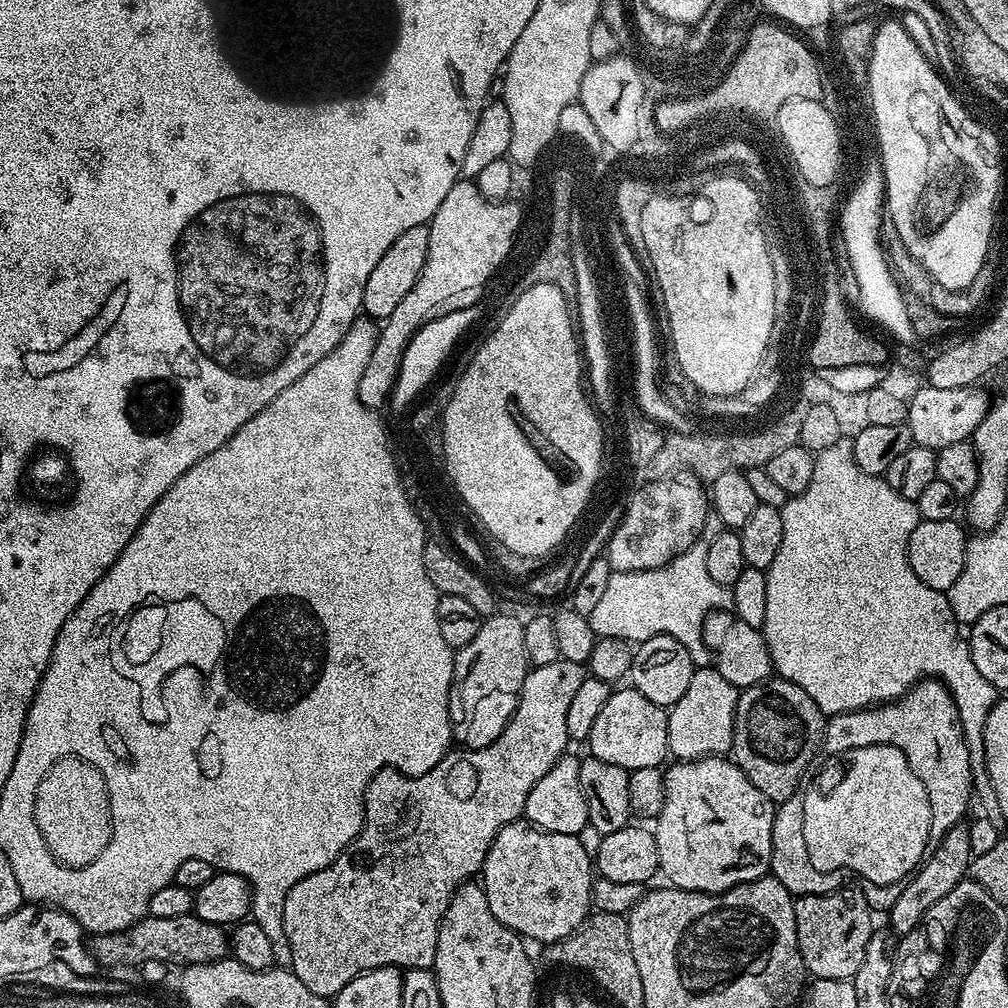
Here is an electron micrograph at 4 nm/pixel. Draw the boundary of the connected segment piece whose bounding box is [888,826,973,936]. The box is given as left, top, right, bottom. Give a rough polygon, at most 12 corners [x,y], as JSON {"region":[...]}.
{"region":[[957,826],[889,905],[898,936],[968,876],[970,834]]}

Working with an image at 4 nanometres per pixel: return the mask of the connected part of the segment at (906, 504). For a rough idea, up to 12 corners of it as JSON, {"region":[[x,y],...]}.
{"region":[[815,453],[766,569],[775,675],[828,718],[921,678],[983,781],[998,692],[908,561],[915,500]]}

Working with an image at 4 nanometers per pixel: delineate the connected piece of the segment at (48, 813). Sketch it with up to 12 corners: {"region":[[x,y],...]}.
{"region":[[76,752],[32,792],[48,860],[84,872],[112,848],[112,784]]}

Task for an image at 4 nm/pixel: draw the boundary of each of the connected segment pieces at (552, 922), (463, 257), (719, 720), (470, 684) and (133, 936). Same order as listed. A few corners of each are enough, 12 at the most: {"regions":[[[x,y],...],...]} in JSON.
{"regions":[[[521,818],[482,869],[490,910],[551,946],[593,911],[580,836]],[[457,180],[428,224],[410,294],[379,325],[358,398],[391,401],[436,300],[496,275],[514,206]],[[696,668],[668,714],[677,761],[732,751],[740,692]],[[487,617],[455,653],[448,715],[515,697],[530,665],[521,617]],[[193,913],[93,935],[97,965],[223,959],[230,938]]]}

